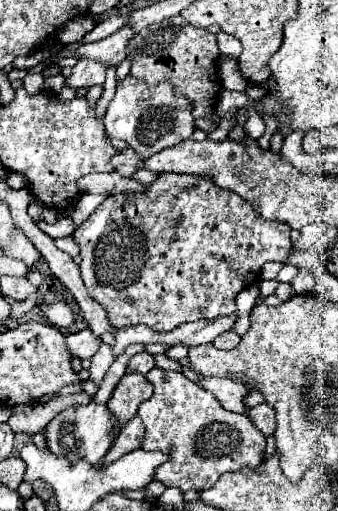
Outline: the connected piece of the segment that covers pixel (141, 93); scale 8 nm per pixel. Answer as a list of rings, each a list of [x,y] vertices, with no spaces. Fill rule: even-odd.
[[[132,75],[116,85],[116,95],[108,105],[104,125],[112,139],[124,139],[144,159],[166,147],[174,147],[180,143],[180,139],[188,139],[196,131],[192,103],[184,95],[176,95],[170,81],[148,87],[144,81],[138,81]]]

